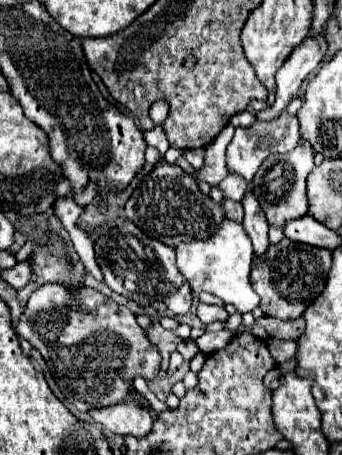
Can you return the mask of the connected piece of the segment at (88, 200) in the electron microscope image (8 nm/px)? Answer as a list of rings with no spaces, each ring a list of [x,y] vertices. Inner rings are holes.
[[[89,183],[82,193],[77,193],[73,195],[74,201],[80,205],[84,209],[84,207],[87,207],[88,205],[94,203],[94,199],[97,195],[96,193],[96,183]]]

